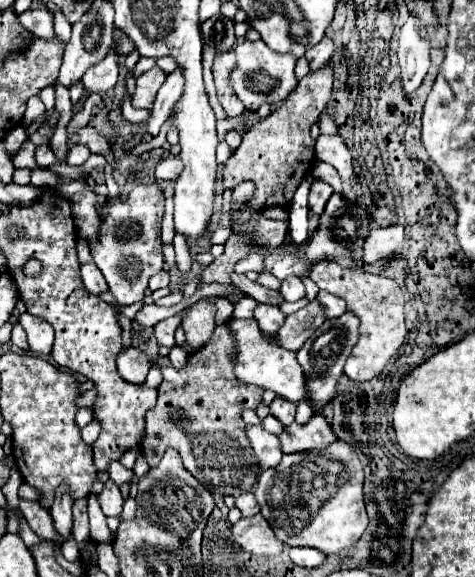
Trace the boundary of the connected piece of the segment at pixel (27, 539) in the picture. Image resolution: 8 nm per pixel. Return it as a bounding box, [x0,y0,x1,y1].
[20,519,44,550]

